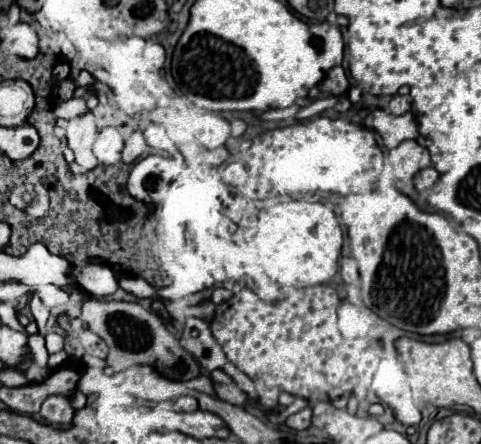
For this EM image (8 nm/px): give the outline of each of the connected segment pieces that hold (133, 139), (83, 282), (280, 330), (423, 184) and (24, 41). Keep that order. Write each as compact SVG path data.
M132 134L128 140L126 140L126 146L124 146L124 152L122 152L122 160L126 164L130 162L136 162L146 150L146 144L144 144L144 138L140 134Z
M88 264L78 274L76 282L92 298L104 298L104 296L110 296L118 290L116 274L112 272L110 266L102 266L102 264Z
M312 286L304 290L290 288L288 296L276 304L262 302L254 292L244 288L240 294L232 296L228 302L222 302L216 308L210 328L212 328L212 336L224 348L226 358L236 368L240 368L246 376L250 376L250 380L258 390L260 406L266 410L272 410L278 406L280 392L288 392L310 402L320 402L320 400L328 402L350 394L366 396L372 374L376 372L376 366L380 362L382 350L376 344L370 346L366 340L350 342L340 336L340 330L336 324L338 304L340 304L340 298L336 290L330 286Z
M426 168L426 170L420 170L420 172L414 176L414 186L416 186L416 190L424 192L424 190L428 190L436 180L438 180L438 172L436 172L434 168Z
M20 22L8 30L4 46L20 58L34 58L38 54L38 36L30 24Z

